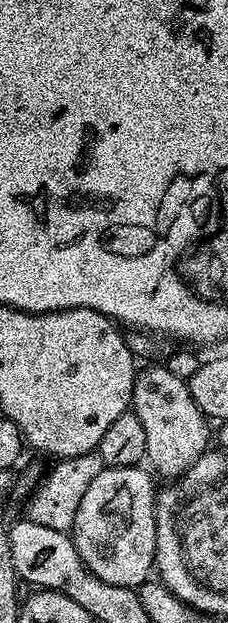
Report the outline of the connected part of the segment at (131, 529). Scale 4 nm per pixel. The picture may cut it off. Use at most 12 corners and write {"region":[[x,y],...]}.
{"region":[[144,466],[105,467],[71,530],[96,579],[154,574],[157,497]]}

